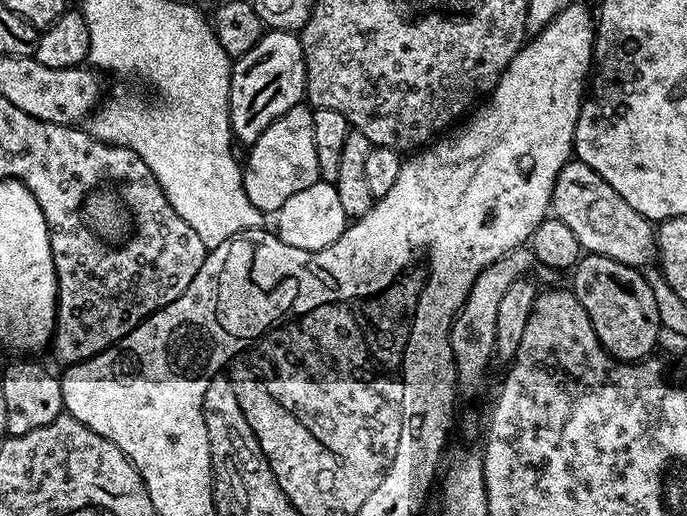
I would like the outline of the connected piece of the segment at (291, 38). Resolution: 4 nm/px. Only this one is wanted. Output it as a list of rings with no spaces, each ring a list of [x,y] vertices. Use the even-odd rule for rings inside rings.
[[[265,31],[254,50],[235,57],[230,78],[230,126],[233,137],[244,146],[251,146],[286,110],[305,99],[308,87],[308,71],[299,35],[295,32]]]

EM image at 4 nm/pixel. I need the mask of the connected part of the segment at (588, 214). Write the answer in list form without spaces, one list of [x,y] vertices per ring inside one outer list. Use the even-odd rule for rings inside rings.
[[[569,159],[562,166],[554,182],[550,212],[555,219],[570,226],[585,253],[602,254],[614,258],[614,262],[622,262],[622,266],[641,270],[657,259],[658,232],[653,221],[638,214],[638,210],[634,210],[634,206],[630,206],[630,202],[602,178],[602,174],[590,170],[590,166],[578,159]]]

